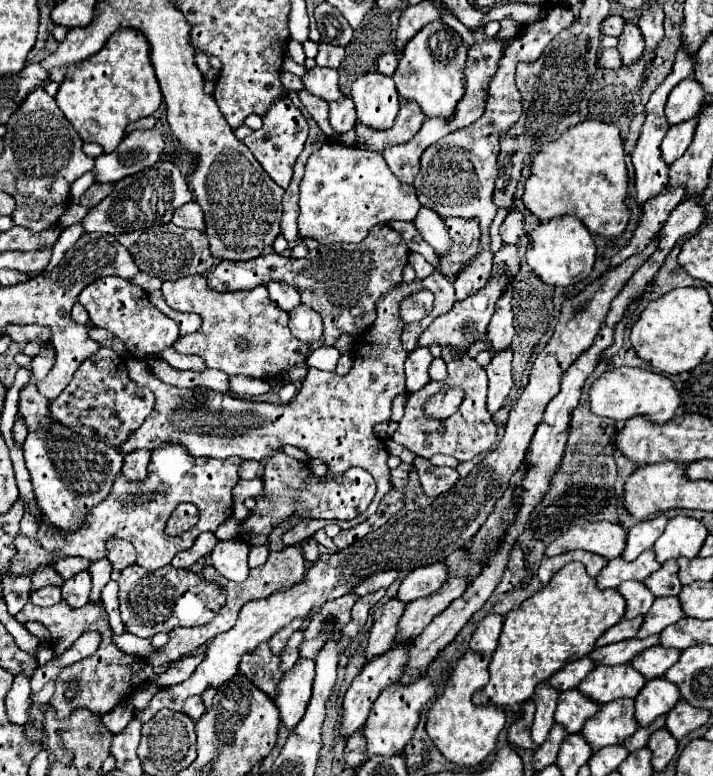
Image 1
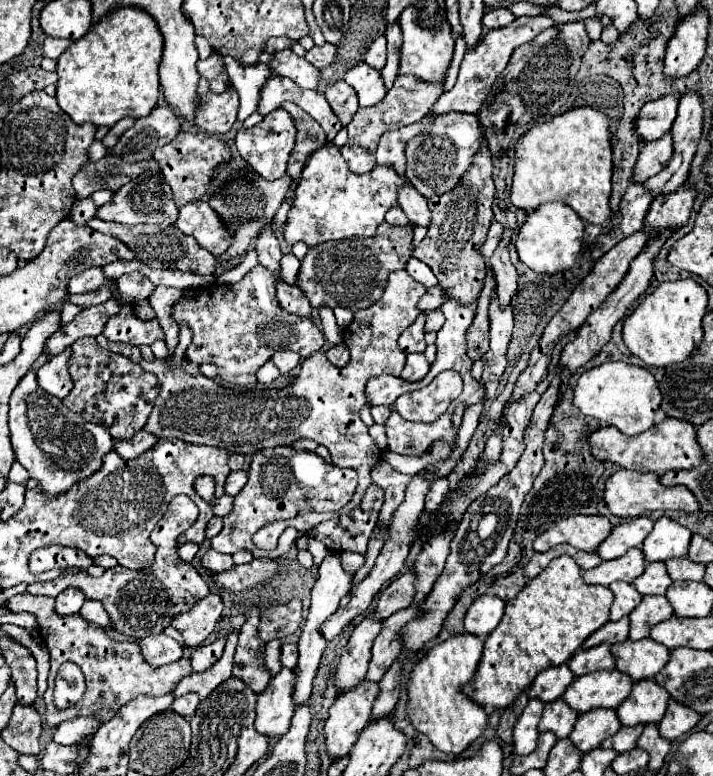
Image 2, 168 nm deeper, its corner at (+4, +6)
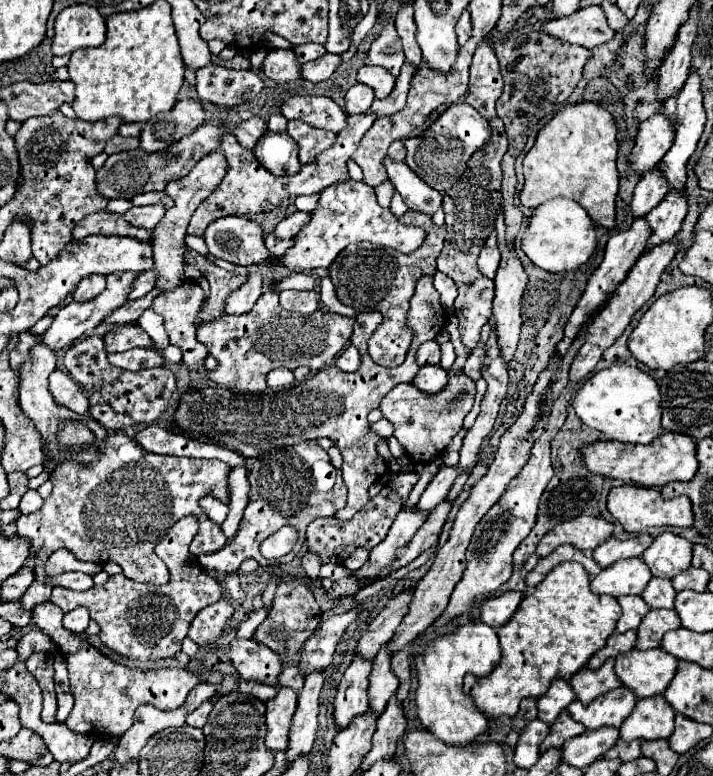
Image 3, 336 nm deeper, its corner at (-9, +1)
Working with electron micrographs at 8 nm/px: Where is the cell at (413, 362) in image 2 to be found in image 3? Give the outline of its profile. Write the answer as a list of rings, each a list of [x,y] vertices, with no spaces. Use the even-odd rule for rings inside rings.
[[[424,366],[424,368],[418,370],[418,374],[412,380],[412,384],[418,390],[422,390],[424,394],[438,394],[448,384],[448,374],[440,366]]]

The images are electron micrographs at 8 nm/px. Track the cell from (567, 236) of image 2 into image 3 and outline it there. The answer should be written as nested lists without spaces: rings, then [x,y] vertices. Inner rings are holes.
[[[554,198],[532,210],[528,228],[522,236],[522,250],[542,270],[548,270],[548,272],[576,270],[596,250],[594,222],[576,200]]]

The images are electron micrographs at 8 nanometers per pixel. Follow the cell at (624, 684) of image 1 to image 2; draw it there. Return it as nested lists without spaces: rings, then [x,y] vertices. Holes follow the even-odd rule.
[[[593,671],[577,677],[565,691],[565,701],[575,707],[577,713],[591,711],[595,707],[617,709],[631,693],[633,681],[627,673],[613,671]]]

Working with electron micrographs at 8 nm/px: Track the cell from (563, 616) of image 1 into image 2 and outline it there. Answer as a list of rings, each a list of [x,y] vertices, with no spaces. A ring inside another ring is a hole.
[[[563,555],[553,559],[545,571],[517,593],[517,597],[505,603],[501,623],[485,641],[485,653],[471,681],[475,687],[471,699],[491,707],[511,705],[515,697],[533,683],[537,673],[567,663],[583,641],[609,621],[611,603],[611,589],[585,585],[583,573],[571,557]]]

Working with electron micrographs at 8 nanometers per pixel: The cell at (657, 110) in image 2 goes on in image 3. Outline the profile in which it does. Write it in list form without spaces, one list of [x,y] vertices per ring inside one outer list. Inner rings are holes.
[[[654,114],[652,118],[644,120],[638,128],[636,144],[628,154],[632,170],[640,176],[652,172],[652,166],[656,166],[670,150],[672,138],[672,120],[668,120],[664,114]]]

